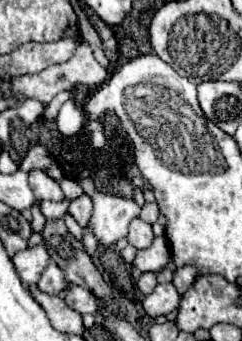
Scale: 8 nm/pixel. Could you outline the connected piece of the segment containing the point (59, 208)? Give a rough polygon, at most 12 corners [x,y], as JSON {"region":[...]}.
{"region":[[69,200],[39,202],[47,220],[63,218]]}

